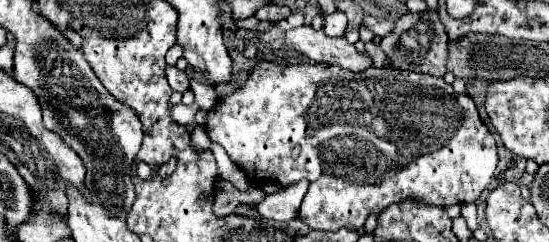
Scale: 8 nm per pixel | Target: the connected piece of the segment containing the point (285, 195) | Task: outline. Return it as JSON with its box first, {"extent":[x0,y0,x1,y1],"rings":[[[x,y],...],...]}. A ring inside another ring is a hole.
{"extent":[257,181,307,221],"rings":[[[305,181],[287,185],[287,187],[283,187],[277,193],[265,195],[265,199],[257,205],[257,211],[263,217],[275,219],[275,221],[291,221],[297,215],[297,211],[299,211],[299,205],[303,201],[305,191],[307,191],[307,183]]]}

